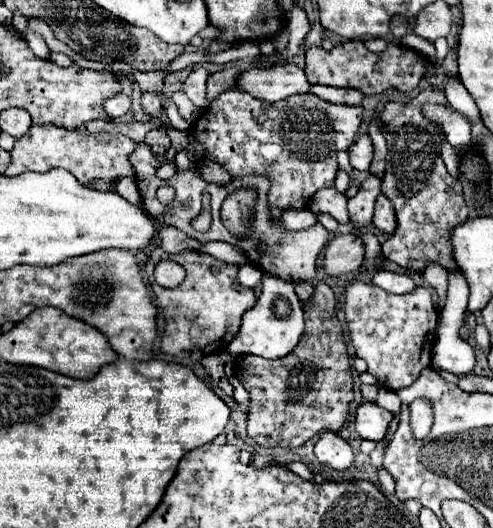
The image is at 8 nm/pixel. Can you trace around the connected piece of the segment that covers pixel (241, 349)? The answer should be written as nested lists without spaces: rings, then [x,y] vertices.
[[[265,275],[261,295],[259,295],[255,307],[243,315],[241,329],[235,335],[235,339],[231,341],[231,345],[227,347],[227,353],[233,359],[243,357],[243,355],[279,359],[295,349],[301,335],[303,335],[303,309],[301,309],[297,293],[293,289],[293,283]]]

